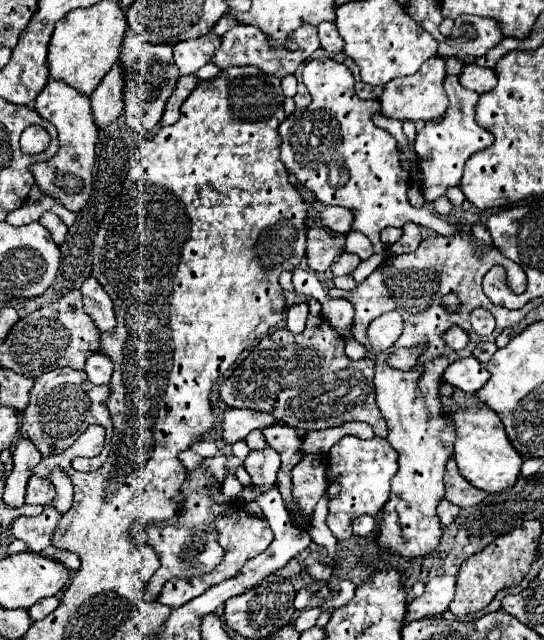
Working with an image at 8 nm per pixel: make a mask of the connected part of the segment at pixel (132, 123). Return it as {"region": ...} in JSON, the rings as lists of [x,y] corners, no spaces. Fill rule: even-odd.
{"region":[[[128,36],[122,42],[122,54],[120,54],[120,68],[124,72],[124,118],[126,124],[138,132],[140,136],[148,136],[160,122],[164,114],[166,100],[176,88],[176,82],[180,78],[178,66],[174,64],[172,48],[156,46],[150,42],[140,40],[140,36]]]}

